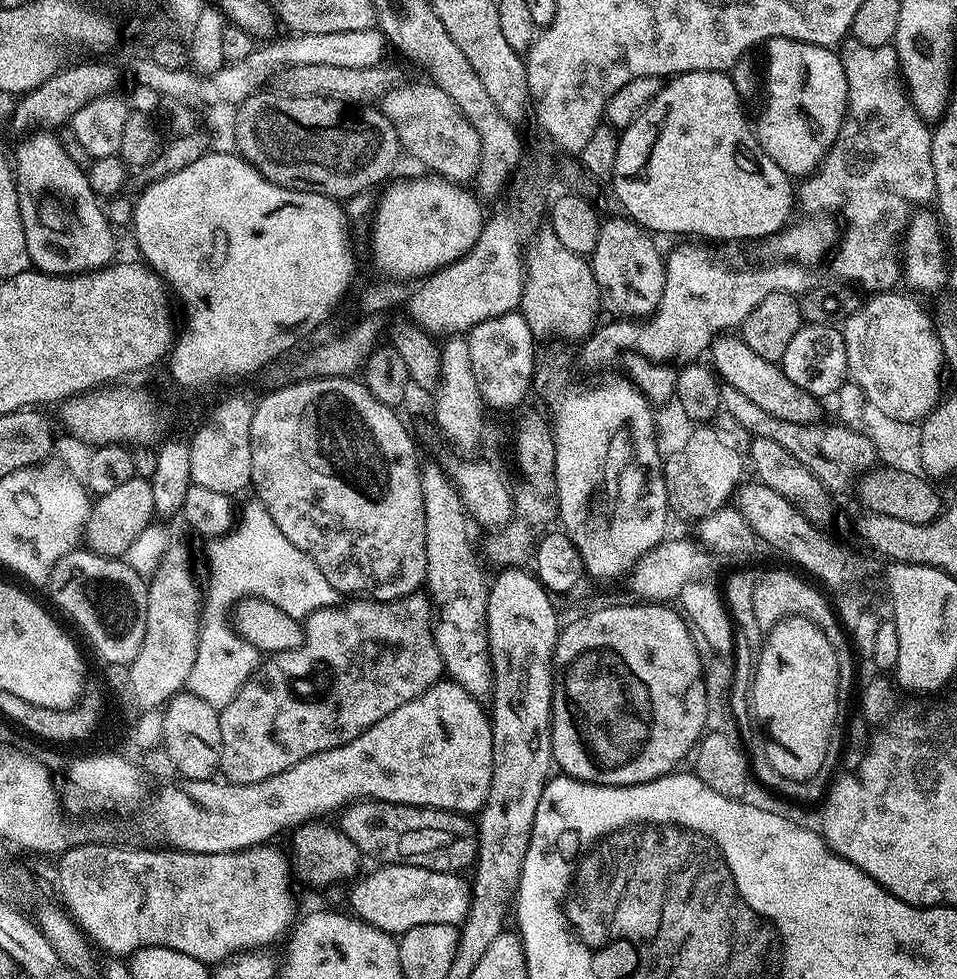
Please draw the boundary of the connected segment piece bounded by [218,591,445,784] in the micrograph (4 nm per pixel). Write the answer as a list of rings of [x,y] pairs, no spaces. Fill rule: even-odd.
[[[423,591],[411,592],[408,596],[393,598],[387,602],[381,602],[376,598],[356,598],[353,604],[337,606],[335,608],[320,608],[307,617],[305,632],[305,644],[298,649],[286,650],[269,655],[261,663],[258,671],[250,677],[240,688],[237,696],[231,697],[228,704],[219,709],[220,713],[220,767],[221,773],[225,772],[227,779],[234,784],[256,784],[259,780],[265,780],[271,776],[282,774],[290,766],[302,762],[302,758],[310,758],[319,752],[325,752],[331,748],[342,746],[358,734],[362,734],[374,722],[386,718],[398,706],[410,702],[422,695],[427,688],[434,686],[437,680],[445,675],[444,663],[440,657],[440,651],[436,648],[436,633],[434,631],[433,616],[434,609],[429,597]]]

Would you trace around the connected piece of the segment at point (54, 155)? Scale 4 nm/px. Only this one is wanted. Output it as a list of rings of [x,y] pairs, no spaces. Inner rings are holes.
[[[41,130],[23,140],[26,141],[16,148],[16,160],[14,156],[14,179],[32,268],[51,276],[79,276],[109,267],[117,259],[116,236],[112,233],[115,231],[108,222],[101,197],[91,189],[87,171],[62,150],[59,139],[51,131]]]

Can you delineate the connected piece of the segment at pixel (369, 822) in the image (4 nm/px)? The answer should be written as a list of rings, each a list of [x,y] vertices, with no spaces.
[[[357,800],[339,813],[338,826],[358,846],[361,857],[377,860],[377,865],[405,864],[435,872],[463,873],[476,863],[476,824],[467,815],[441,808],[419,808],[413,804],[391,804],[381,800]]]

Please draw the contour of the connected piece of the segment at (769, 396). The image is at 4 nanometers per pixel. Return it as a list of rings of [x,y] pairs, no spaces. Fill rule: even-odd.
[[[717,335],[710,345],[711,352],[710,364],[717,377],[727,387],[742,390],[742,394],[746,394],[746,398],[750,398],[754,406],[762,406],[766,414],[774,414],[774,418],[782,418],[786,422],[798,422],[799,424],[814,424],[821,419],[821,401],[806,390],[794,386],[794,382],[786,378],[780,364],[766,362],[766,358],[754,354],[754,350],[750,350],[750,346],[746,346],[746,342],[740,339],[739,335]]]

